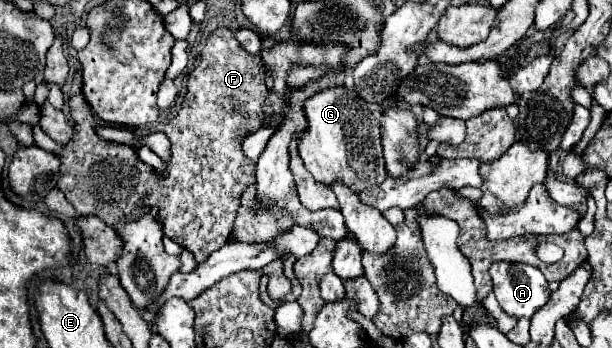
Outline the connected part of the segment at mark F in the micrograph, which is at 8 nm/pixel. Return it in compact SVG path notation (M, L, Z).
M228 28L210 34L200 64L188 76L188 94L176 116L166 124L172 154L164 178L144 164L132 146L100 138L96 124L90 122L86 100L82 94L72 96L68 106L76 120L76 132L74 140L62 150L58 188L78 214L98 216L108 226L126 222L126 208L158 206L164 234L190 250L198 262L204 262L228 242L242 190L254 184L256 162L244 156L242 144L264 122L262 106L268 86L262 66L262 58L242 50Z

